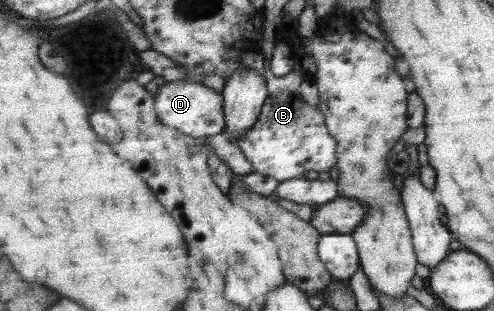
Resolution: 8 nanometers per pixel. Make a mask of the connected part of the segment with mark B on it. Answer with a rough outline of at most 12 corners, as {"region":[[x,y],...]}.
{"region":[[294,92],[267,96],[234,139],[277,182],[336,166],[323,113]]}

